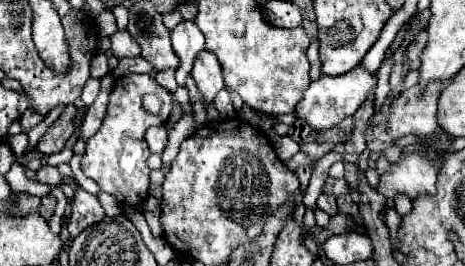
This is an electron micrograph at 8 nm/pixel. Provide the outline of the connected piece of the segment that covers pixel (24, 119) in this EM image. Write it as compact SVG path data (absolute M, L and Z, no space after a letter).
M29 108L29 110L21 116L21 120L19 120L19 122L21 122L23 132L27 134L27 132L29 132L33 126L37 126L41 120L43 120L43 116L39 116L35 110L31 110L31 108Z

